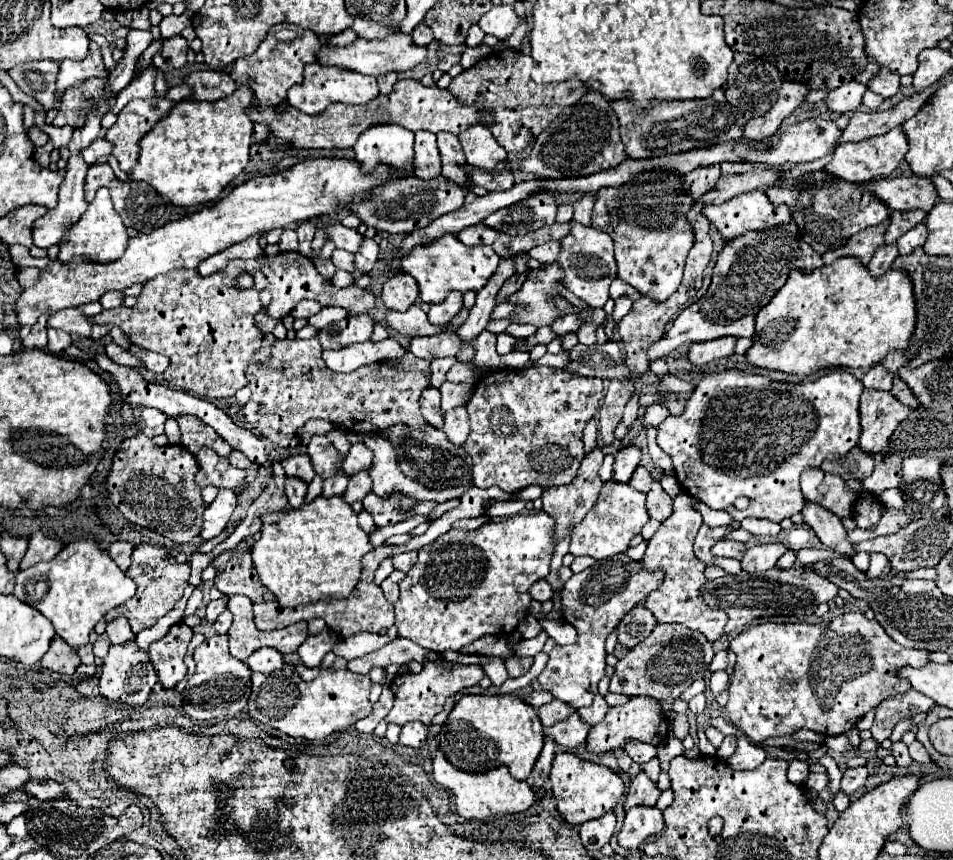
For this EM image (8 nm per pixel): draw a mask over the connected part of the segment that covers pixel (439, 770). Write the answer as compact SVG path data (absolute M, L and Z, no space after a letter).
M440 750L432 758L432 776L438 784L448 788L456 796L456 812L462 814L466 820L484 820L496 814L516 814L524 812L534 804L534 790L516 778L510 776L510 772L504 766L498 766L488 772L466 772L456 768Z

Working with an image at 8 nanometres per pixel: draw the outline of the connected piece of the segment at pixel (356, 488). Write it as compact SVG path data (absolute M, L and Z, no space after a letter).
M362 468L362 472L356 472L354 476L350 476L350 484L344 492L344 498L348 504L352 504L356 500L362 500L370 492L370 488L372 488L372 478L370 478L368 470Z

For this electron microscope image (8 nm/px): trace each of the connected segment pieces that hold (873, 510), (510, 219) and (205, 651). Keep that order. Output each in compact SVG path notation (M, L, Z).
M860 492L852 508L852 518L856 520L858 528L870 528L880 522L882 510L882 502L872 492Z
M536 192L530 194L526 200L500 208L498 212L490 214L484 224L490 224L490 228L496 228L506 234L520 234L538 230L542 226L550 226L556 222L556 192Z
M216 634L204 640L194 650L194 660L196 660L196 672L188 678L184 694L182 694L184 712L196 720L214 720L214 718L230 718L236 712L244 710L250 698L250 674L252 672L242 660L230 654L228 636Z

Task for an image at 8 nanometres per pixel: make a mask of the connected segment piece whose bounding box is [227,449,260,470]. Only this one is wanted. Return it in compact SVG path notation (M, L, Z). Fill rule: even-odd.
M232 450L232 452L227 456L230 464L239 469L249 469L255 468L258 470L260 466L256 462L251 462L242 452L239 450Z

